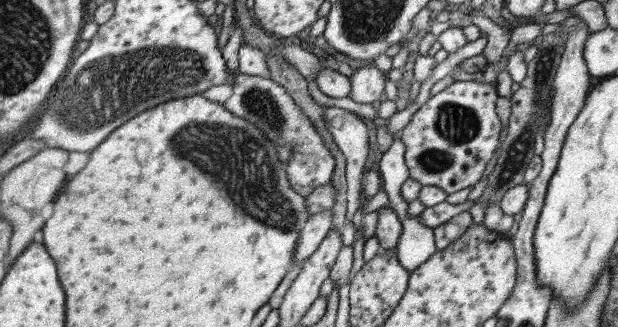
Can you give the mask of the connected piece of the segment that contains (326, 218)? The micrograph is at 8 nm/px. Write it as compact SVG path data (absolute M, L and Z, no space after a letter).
M330 208L310 216L307 223L299 230L296 243L294 265L306 261L320 247L320 243L328 236L332 226L332 211Z

